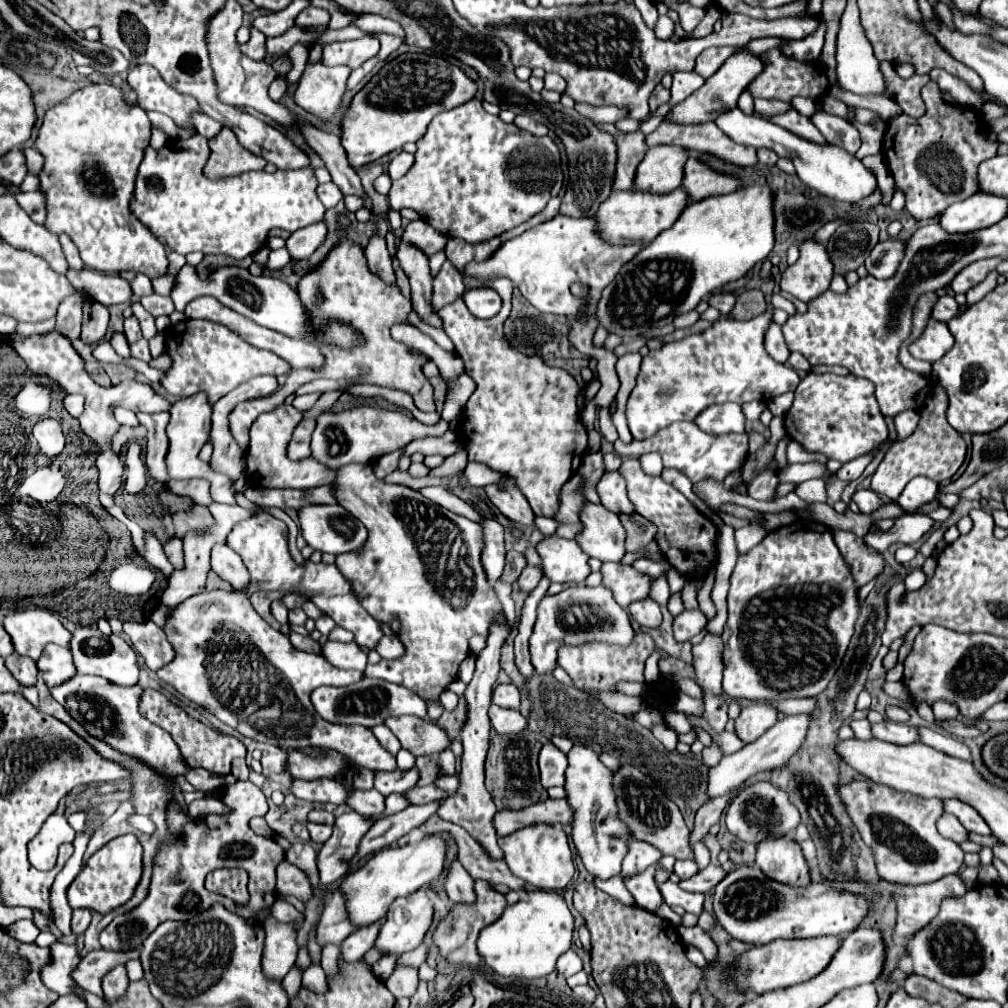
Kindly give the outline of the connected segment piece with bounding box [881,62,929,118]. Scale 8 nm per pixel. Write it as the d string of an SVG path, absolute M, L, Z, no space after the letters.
M881 62L881 74L885 78L885 96L893 98L905 114L919 118L925 114L925 104L921 100L921 88L929 82L929 76L911 76L903 80L897 76L891 62Z

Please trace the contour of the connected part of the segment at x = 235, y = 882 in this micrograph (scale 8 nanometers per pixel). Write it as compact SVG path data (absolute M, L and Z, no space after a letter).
M219 868L219 870L213 870L207 876L205 886L211 892L217 892L221 896L233 898L239 904L245 904L249 900L247 874L241 868Z

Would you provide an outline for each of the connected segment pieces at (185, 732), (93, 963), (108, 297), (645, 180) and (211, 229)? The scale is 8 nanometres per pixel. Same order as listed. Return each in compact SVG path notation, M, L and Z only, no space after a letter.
M147 688L143 692L143 696L141 696L139 701L139 711L149 721L173 734L175 744L179 746L183 758L185 758L191 768L205 768L205 770L215 772L219 776L227 776L231 772L231 760L237 758L237 756L245 756L247 754L247 748L243 746L241 740L237 740L235 736L227 736L223 732L217 732L215 728L191 718L181 706L173 704L167 696L163 696L157 690Z
M93 950L89 952L87 956L81 958L81 966L77 966L77 970L73 970L73 980L97 994L97 996L103 996L103 990L101 990L101 982L105 978L105 974L109 970L113 970L117 964L123 964L131 958L139 958L139 950L131 950L131 952L107 952L107 950Z
M69 268L67 278L74 288L87 290L87 294L93 300L97 300L105 306L129 302L133 296L131 286L119 276L97 274L97 270L87 270L87 268L83 268L83 270L71 270Z
M655 146L637 168L635 190L649 190L653 194L675 190L683 182L683 166L687 158L689 150L677 146Z
M199 134L187 140L175 140L161 150L154 150L150 145L145 148L131 210L133 216L147 226L153 236L167 242L171 250L179 254L199 250L241 260L255 254L265 244L269 226L295 232L323 220L325 206L321 206L315 194L317 178L311 166L301 170L277 170L272 174L265 170L245 172L241 176L211 180L203 173L207 158L207 138Z

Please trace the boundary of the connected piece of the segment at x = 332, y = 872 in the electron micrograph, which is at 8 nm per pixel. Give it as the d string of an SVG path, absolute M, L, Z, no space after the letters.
M347 812L335 820L331 838L317 854L317 868L321 880L345 878L345 874L351 870L351 860L353 854L357 854L359 842L371 826L373 820L357 812Z

